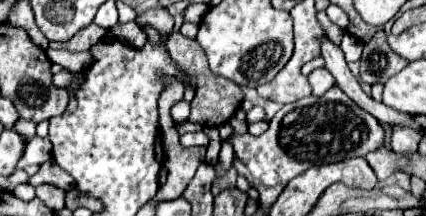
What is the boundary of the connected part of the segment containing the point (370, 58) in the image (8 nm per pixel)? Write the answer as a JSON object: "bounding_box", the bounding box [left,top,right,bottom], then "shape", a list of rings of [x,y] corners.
{"bounding_box":[361,32,407,84],"shape":[[[377,32],[363,48],[361,56],[361,80],[367,84],[385,84],[391,76],[401,72],[407,60],[395,54],[387,44],[387,34]]]}

